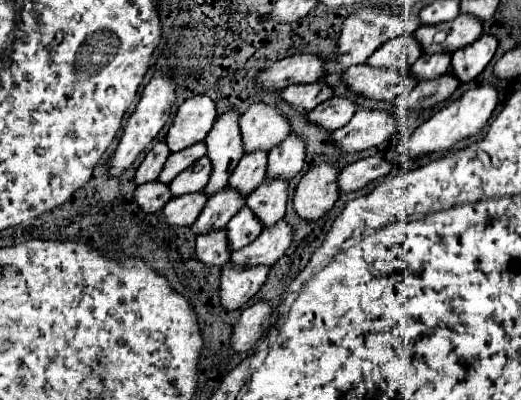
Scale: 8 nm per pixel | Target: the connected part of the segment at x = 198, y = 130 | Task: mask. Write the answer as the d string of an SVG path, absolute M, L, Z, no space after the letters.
M195 95L181 103L177 115L167 131L165 143L171 153L191 147L207 137L213 121L217 119L215 101L207 95Z

